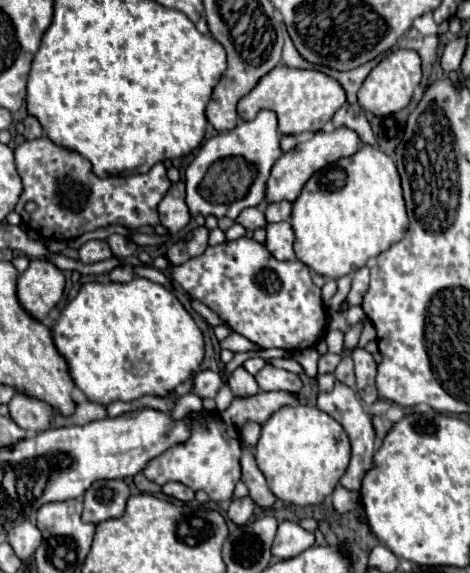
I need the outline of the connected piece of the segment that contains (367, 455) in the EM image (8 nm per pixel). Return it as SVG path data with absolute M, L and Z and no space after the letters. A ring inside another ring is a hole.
M335 380L335 388L331 392L325 392L325 394L319 394L319 400L317 400L317 408L327 412L331 418L335 418L347 432L349 440L351 440L351 462L341 478L341 484L349 490L359 490L361 488L361 480L363 476L373 468L373 454L375 454L375 430L373 430L373 424L371 424L371 416L363 410L363 404L361 400L357 398L355 390L349 388L347 384L343 382L337 382Z

